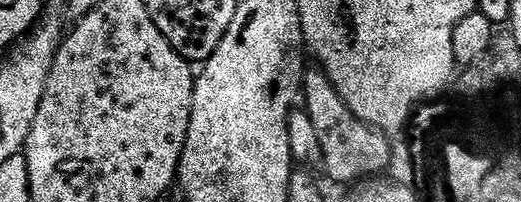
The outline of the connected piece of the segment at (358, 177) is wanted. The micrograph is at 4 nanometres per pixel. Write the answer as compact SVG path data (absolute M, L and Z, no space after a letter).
M314 71L306 73L301 92L304 97L307 95L305 111L309 114L309 122L313 122L313 130L317 130L317 142L321 142L322 167L327 167L333 179L351 185L386 173L383 171L387 167L390 169L393 164L391 144L387 141L390 139L380 129L372 128L357 118L357 114L353 114L326 72Z

